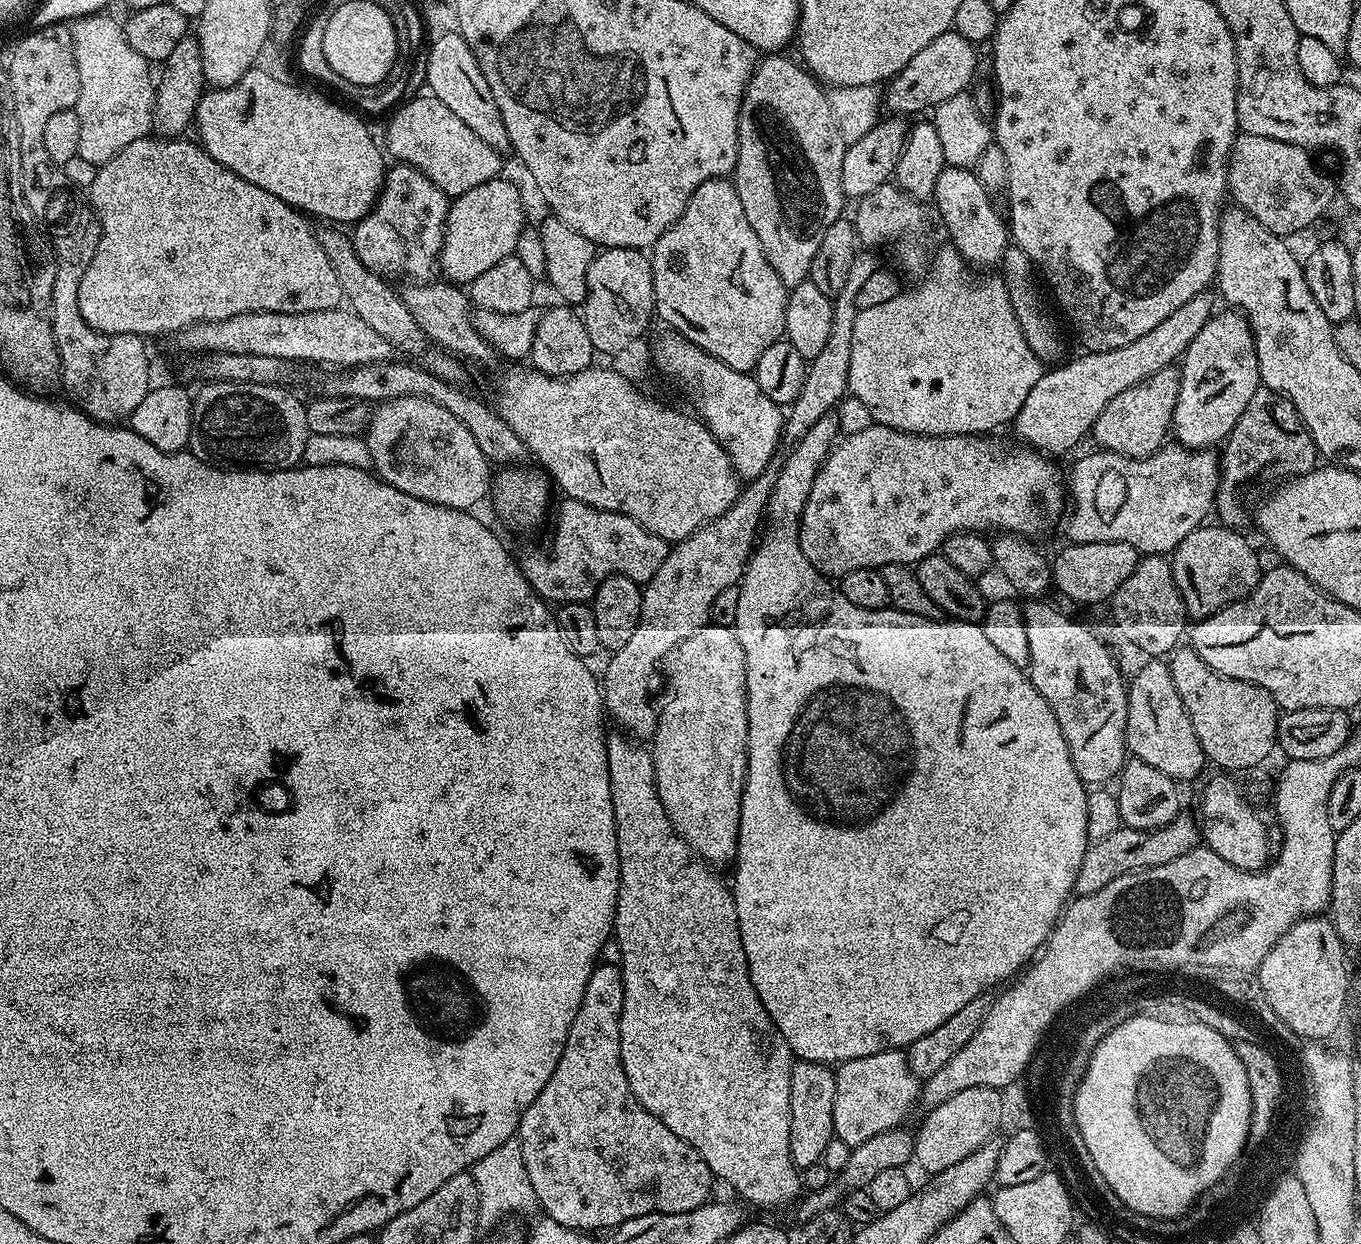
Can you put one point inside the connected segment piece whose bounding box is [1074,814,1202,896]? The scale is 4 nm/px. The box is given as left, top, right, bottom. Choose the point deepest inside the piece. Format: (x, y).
(1129, 849)

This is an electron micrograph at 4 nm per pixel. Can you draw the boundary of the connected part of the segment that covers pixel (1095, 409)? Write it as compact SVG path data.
M1203 291L1190 298L1186 306L1178 306L1170 318L1158 322L1150 334L1142 334L1142 338L1130 342L1130 346L1118 346L1105 352L1085 351L1077 360L1057 363L1052 366L1057 368L1045 370L1038 382L1034 382L1034 390L1030 390L1026 402L1022 402L1022 410L1018 410L1014 421L1014 429L1024 439L1023 443L1052 458L1060 458L1063 452L1070 451L1083 436L1091 433L1098 414L1102 414L1122 390L1130 390L1130 386L1150 378L1150 374L1158 374L1158 370L1173 367L1183 357L1190 342L1198 338L1198 330L1214 315L1208 295Z

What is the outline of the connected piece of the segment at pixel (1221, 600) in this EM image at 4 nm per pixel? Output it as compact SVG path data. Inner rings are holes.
M1201 526L1186 534L1170 556L1174 582L1182 594L1184 609L1193 621L1204 620L1227 604L1248 596L1262 575L1257 549L1252 549L1251 542L1242 533L1235 532L1232 526L1208 527Z

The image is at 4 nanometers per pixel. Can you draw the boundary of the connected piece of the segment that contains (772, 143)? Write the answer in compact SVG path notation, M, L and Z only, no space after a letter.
M788 54L765 55L748 79L740 107L734 183L738 198L742 198L742 210L746 210L746 222L754 226L754 234L758 234L758 242L762 242L766 262L774 266L774 274L791 290L809 279L808 271L818 251L818 242L822 242L822 234L826 234L826 226L841 219L843 212L840 211L846 203L842 190L842 158L846 145L834 122L828 93L821 81L795 59L792 61L784 55Z

